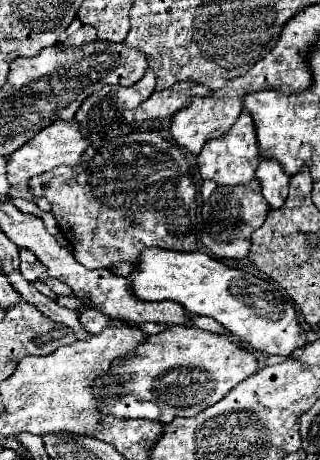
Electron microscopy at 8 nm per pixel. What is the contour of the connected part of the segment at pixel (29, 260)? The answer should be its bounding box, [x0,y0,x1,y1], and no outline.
[19,250,45,282]

